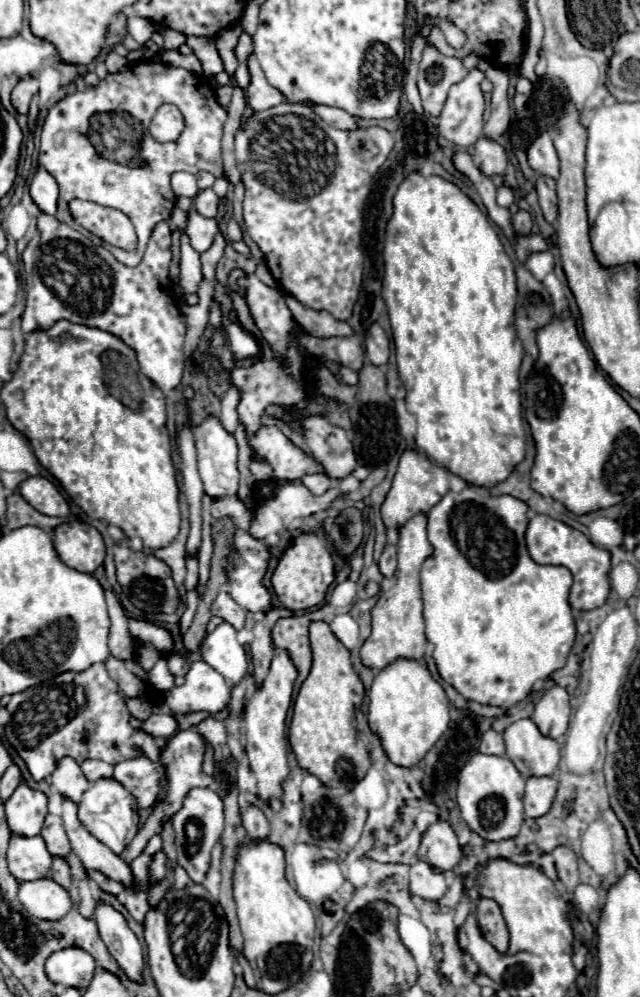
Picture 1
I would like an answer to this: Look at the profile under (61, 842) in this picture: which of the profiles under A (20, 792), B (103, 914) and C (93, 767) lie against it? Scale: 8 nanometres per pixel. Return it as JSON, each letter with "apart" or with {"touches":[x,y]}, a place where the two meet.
{"A":{"touches":[43,823]},"B":"apart","C":"apart"}

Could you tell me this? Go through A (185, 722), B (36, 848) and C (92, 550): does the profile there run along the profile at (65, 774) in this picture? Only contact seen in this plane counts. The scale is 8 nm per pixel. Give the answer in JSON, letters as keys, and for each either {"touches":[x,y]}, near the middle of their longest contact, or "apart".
{"A":"apart","B":"apart","C":"apart"}

